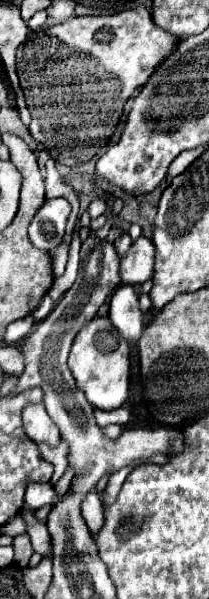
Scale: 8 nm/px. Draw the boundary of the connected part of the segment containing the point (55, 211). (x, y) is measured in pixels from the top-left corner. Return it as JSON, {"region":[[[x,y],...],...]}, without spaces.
{"region":[[[47,198],[29,224],[29,240],[39,250],[57,248],[65,234],[71,206],[65,198]]]}

